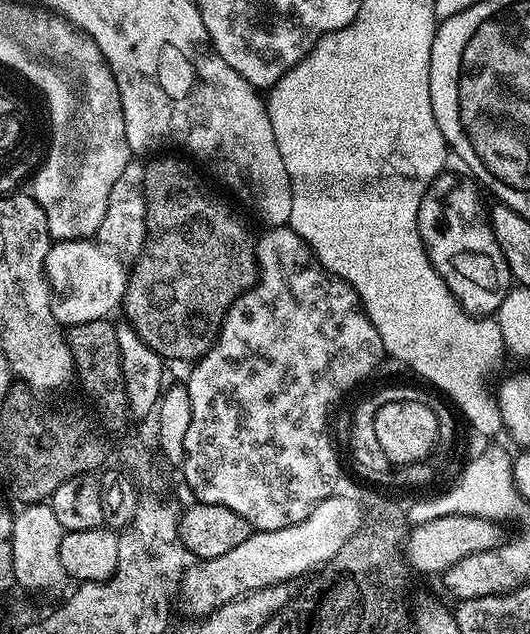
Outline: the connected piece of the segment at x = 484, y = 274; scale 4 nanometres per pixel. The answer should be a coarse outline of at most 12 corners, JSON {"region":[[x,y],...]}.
{"region":[[446,171],[419,235],[465,312],[493,315],[514,280],[478,186]]}

